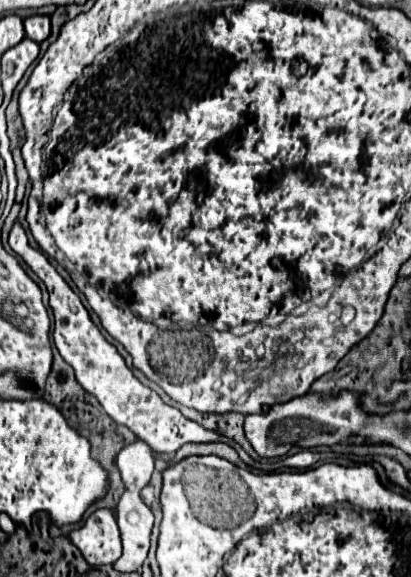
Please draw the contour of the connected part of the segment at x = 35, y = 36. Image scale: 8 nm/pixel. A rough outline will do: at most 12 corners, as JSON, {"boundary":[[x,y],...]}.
{"boundary":[[48,16],[24,20],[26,36],[44,42],[50,36]]}

